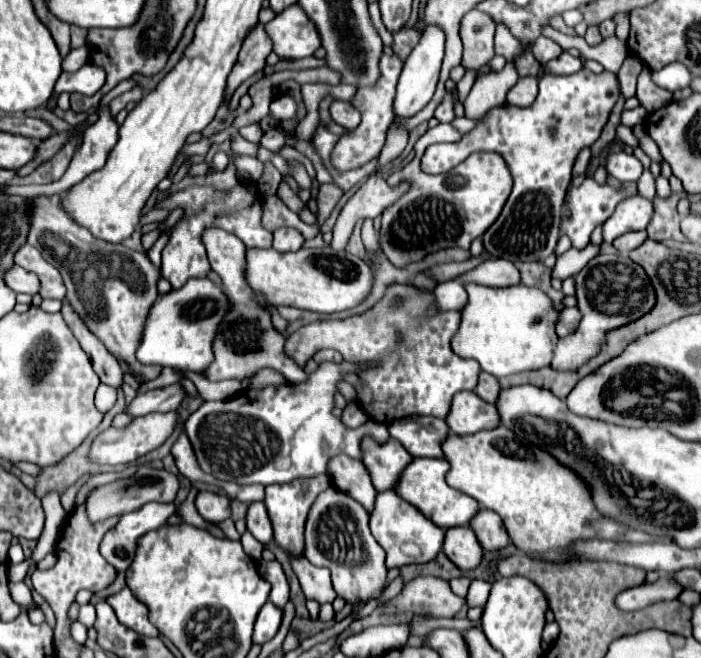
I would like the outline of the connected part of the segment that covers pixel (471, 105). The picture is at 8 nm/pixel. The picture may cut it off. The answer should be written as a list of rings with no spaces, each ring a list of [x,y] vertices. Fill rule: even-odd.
[[[508,63],[500,73],[476,73],[476,81],[472,85],[470,95],[464,101],[466,107],[466,117],[480,119],[484,117],[490,109],[502,105],[506,101],[506,93],[516,85],[516,69]]]

